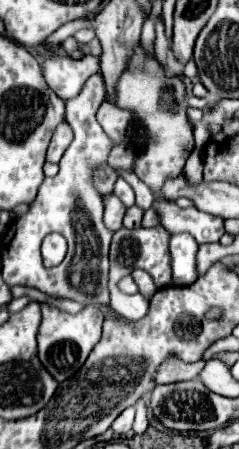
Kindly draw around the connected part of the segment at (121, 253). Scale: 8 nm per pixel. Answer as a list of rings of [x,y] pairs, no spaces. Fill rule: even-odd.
[[[154,226],[154,228],[120,228],[114,232],[112,246],[110,246],[110,272],[108,272],[108,284],[118,284],[120,278],[128,276],[132,270],[142,268],[148,274],[154,276],[156,286],[170,286],[172,284],[172,274],[170,274],[170,256],[168,256],[168,232],[164,228]]]

